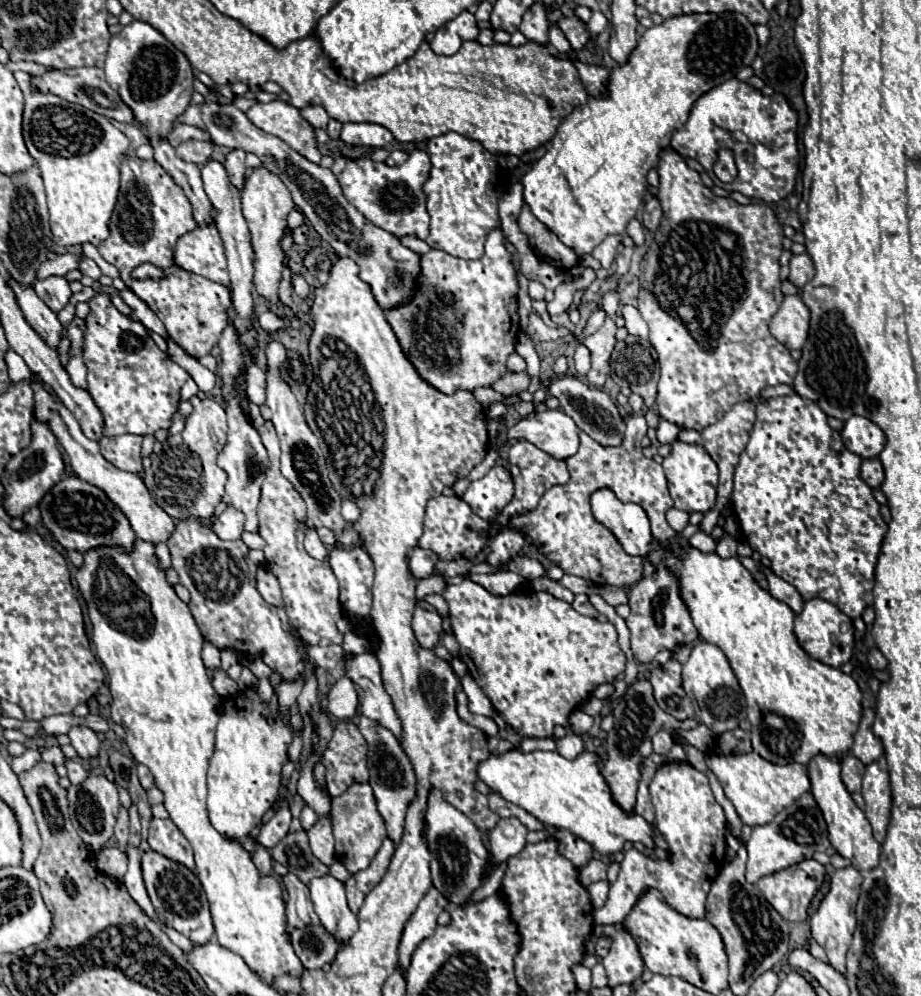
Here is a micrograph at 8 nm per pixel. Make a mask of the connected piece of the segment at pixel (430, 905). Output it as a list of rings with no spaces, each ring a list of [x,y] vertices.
[[[430,890],[424,900],[418,904],[416,912],[412,914],[412,918],[406,922],[402,940],[400,940],[400,958],[398,958],[398,966],[402,970],[402,976],[406,976],[406,970],[410,966],[410,958],[416,950],[416,946],[434,934],[436,930],[436,918],[438,914],[448,906],[446,898],[438,892],[438,890]]]

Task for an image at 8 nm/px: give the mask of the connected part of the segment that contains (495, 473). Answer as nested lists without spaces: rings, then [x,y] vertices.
[[[494,466],[484,478],[472,482],[462,496],[464,502],[484,520],[494,518],[514,496],[514,482],[504,466]]]

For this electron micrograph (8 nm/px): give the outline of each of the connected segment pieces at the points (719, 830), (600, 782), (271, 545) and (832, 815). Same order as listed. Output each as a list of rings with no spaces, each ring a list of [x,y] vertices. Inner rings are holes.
[[[684,762],[664,764],[650,782],[650,794],[652,794],[652,804],[656,808],[656,822],[654,824],[670,846],[670,858],[666,862],[660,862],[660,860],[652,860],[652,858],[644,856],[642,852],[624,852],[622,870],[618,874],[618,880],[610,888],[608,902],[600,910],[594,910],[594,922],[596,924],[622,922],[622,918],[636,904],[636,898],[640,898],[640,894],[646,888],[658,888],[662,892],[662,896],[666,898],[666,902],[672,908],[676,908],[680,914],[684,914],[688,918],[704,918],[706,894],[710,890],[712,878],[716,878],[716,874],[720,872],[720,868],[724,864],[724,860],[722,860],[724,850],[726,850],[726,816],[724,816],[724,810],[714,800],[708,778],[702,772],[698,772],[694,766],[684,764]]]
[[[512,748],[502,756],[490,754],[488,760],[480,762],[478,776],[502,798],[536,816],[544,826],[568,830],[592,844],[604,856],[612,856],[620,852],[624,842],[636,840],[640,840],[650,850],[656,848],[652,840],[654,826],[636,812],[624,812],[612,800],[612,792],[600,774],[600,756],[596,752],[586,750],[574,760],[566,760],[556,752],[524,754]]]
[[[264,422],[258,428],[262,442],[270,456],[270,470],[266,474],[262,496],[258,504],[258,520],[260,528],[258,534],[264,538],[264,556],[270,572],[278,578],[282,590],[284,612],[288,616],[290,626],[300,634],[306,644],[342,644],[344,636],[336,628],[336,622],[342,618],[342,604],[338,600],[338,580],[332,568],[326,562],[318,562],[316,558],[308,556],[304,550],[304,530],[306,530],[306,506],[300,494],[292,488],[292,484],[280,474],[280,444],[276,438],[276,430],[272,422]]]
[[[816,756],[808,766],[808,778],[812,784],[812,794],[824,814],[824,820],[828,824],[828,840],[832,848],[850,860],[850,864],[856,870],[872,870],[878,866],[880,858],[880,844],[872,836],[872,828],[864,816],[864,812],[854,804],[850,792],[846,790],[844,782],[840,780],[840,764],[832,762],[824,756]]]

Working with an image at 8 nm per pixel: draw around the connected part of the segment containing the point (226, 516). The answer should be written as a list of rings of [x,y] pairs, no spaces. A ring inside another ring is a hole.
[[[228,504],[226,510],[214,520],[212,530],[224,540],[236,540],[244,532],[244,514],[236,510],[232,504]]]

